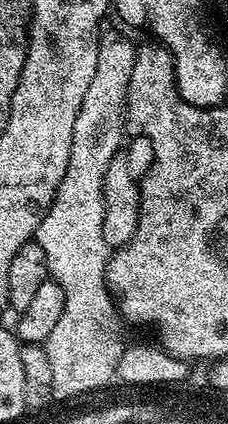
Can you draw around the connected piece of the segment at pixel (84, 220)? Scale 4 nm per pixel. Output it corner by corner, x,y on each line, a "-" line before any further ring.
104,31
100,35
97,70
93,73
93,82
89,82
89,90
85,90
77,120
73,122
69,166
65,170
65,178
61,178
61,186
57,190
45,218
35,232
35,241
39,243
41,250
45,250
48,275
50,279
55,280
61,286
62,294
65,297
60,321
57,322
55,329
49,334
49,338
44,344
49,357
49,368
52,371
54,401
57,402
81,396
85,392
99,390
111,380
114,381
117,362
124,349
113,326
114,301
106,286
109,249
103,237
103,219
105,218
105,185
109,169
124,143
125,105
129,90
129,77
133,75
135,50
136,45
130,44
119,32

